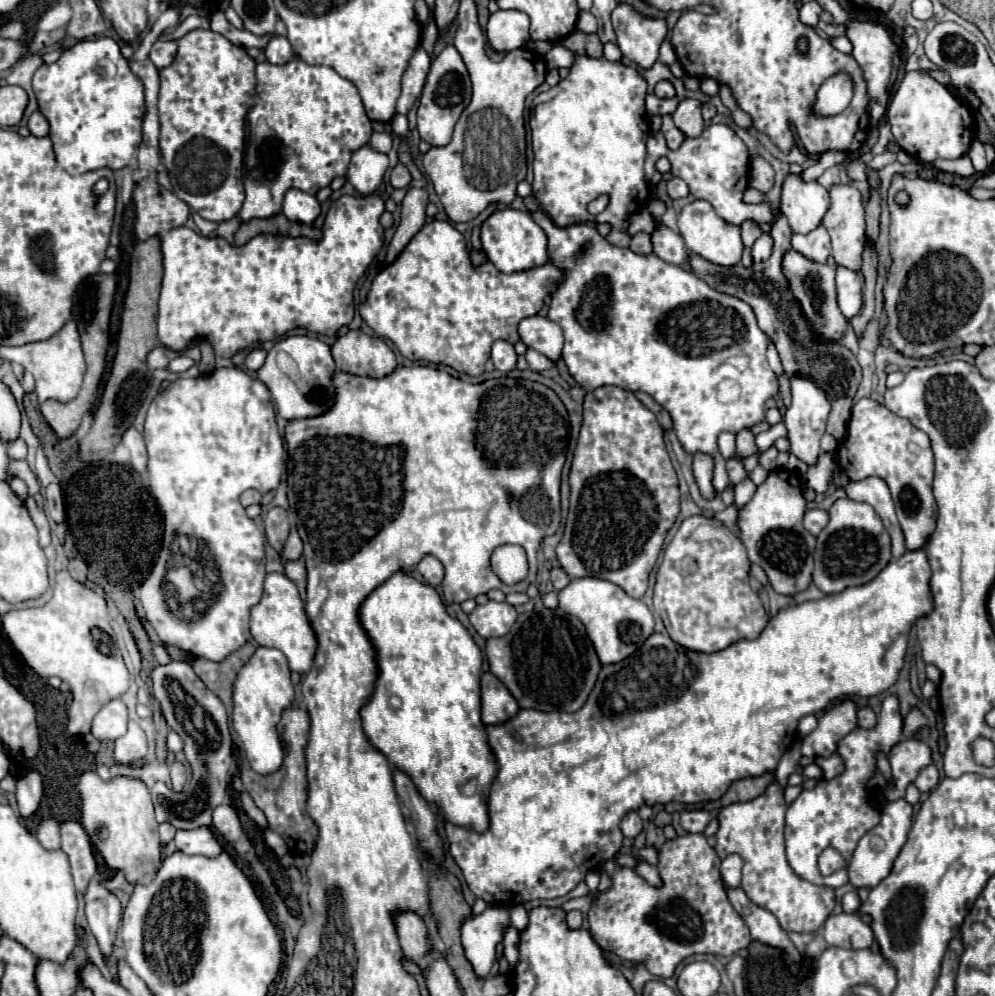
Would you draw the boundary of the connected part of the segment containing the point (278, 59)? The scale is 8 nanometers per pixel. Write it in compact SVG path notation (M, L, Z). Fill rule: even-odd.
M271 38L267 48L265 48L265 54L267 54L267 60L271 64L287 64L291 58L293 58L293 48L289 44L287 38Z

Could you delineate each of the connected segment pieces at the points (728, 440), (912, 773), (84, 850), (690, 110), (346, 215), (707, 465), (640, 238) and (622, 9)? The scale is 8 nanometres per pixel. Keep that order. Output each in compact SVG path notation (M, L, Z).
M719 434L719 450L723 454L725 460L729 460L733 454L735 454L735 436L733 434Z
M901 740L889 754L893 768L893 786L885 790L885 798L887 802L893 802L905 796L907 786L915 782L925 766L933 764L933 752L931 746L921 740Z
M79 822L61 824L61 850L69 856L75 886L77 886L79 894L83 894L89 880L97 872L97 864L93 858L93 848L91 848L89 836Z
M685 98L677 106L673 114L675 126L689 138L695 138L703 132L703 116L701 116L701 102L695 98Z
M343 194L341 198L337 198L327 216L325 216L325 224L323 224L323 238L317 242L317 240L311 240L311 238L283 238L279 234L259 234L255 238L251 238L251 242L247 242L245 246L233 246L229 244L227 240L223 238L205 238L205 236L199 236L197 232L189 230L187 226L181 226L181 228L175 228L175 230L169 230L167 234L161 234L161 250L163 250L163 268L165 268L165 274L163 274L163 286L161 286L161 298L159 298L159 318L157 318L157 326L159 326L159 340L161 344L165 344L167 348L171 350L185 350L195 338L205 338L213 350L217 352L217 356L223 356L223 358L231 358L237 350L241 348L253 348L261 342L267 342L267 340L279 340L283 338L289 330L295 330L295 328L303 328L307 332L313 332L313 334L323 334L323 336L335 336L337 330L345 324L351 324L353 320L353 314L355 314L355 306L353 306L353 290L359 282L359 278L365 274L367 266L371 264L371 260L379 254L379 250L383 248L385 244L385 232L383 232L383 226L379 224L379 216L383 214L385 210L385 202L381 198L371 198L371 196L351 196L351 194Z
M695 454L693 456L693 474L695 480L699 484L699 490L705 498L713 498L715 490L711 486L711 478L713 478L713 458L707 454Z
M639 232L633 236L631 240L631 246L629 246L635 254L651 254L653 252L653 246L651 246L651 240L649 240L649 234L645 232Z
M619 2L611 18L621 54L643 68L653 66L659 56L659 46L667 36L665 18L643 16L627 2Z

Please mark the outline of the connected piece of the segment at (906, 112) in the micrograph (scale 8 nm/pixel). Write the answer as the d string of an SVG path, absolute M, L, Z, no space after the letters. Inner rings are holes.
M907 72L899 84L891 106L887 108L887 120L897 144L911 154L915 160L937 160L937 158L961 158L967 154L973 140L976 123L969 108L925 72Z

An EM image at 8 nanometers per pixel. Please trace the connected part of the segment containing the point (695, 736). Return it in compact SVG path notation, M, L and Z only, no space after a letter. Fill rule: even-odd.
M925 550L917 552L905 552L901 558L891 560L887 568L871 582L855 588L847 588L839 594L825 596L823 600L815 602L803 602L799 606L787 606L777 616L769 620L765 630L757 640L741 640L737 644L731 644L729 648L713 654L701 654L687 650L679 644L675 644L669 634L651 634L647 638L647 646L643 646L637 654L625 658L618 664L602 666L598 675L597 686L591 692L587 704L573 714L567 712L539 712L539 710L519 710L513 718L507 722L485 726L487 730L487 742L489 748L497 760L497 776L491 784L489 794L489 828L485 832L475 832L471 828L461 828L451 822L445 822L445 838L449 842L449 854L457 862L457 866L463 872L463 878L469 886L469 890L483 898L491 906L503 906L513 908L517 904L527 904L537 898L557 898L571 892L579 882L585 880L585 874L593 868L597 870L603 862L611 860L623 842L623 834L619 830L621 818L629 810L637 810L643 804L667 804L667 802L707 802L713 798L721 798L721 794L727 792L729 784L741 778L753 778L763 776L767 772L773 772L777 768L779 758L787 752L787 748L797 738L797 722L807 716L825 710L833 700L837 698L851 698L851 696L875 696L883 690L887 690L895 680L903 666L903 656L907 650L907 636L911 630L911 624L919 618L931 612L931 590L929 590L929 578L931 570L927 564Z

